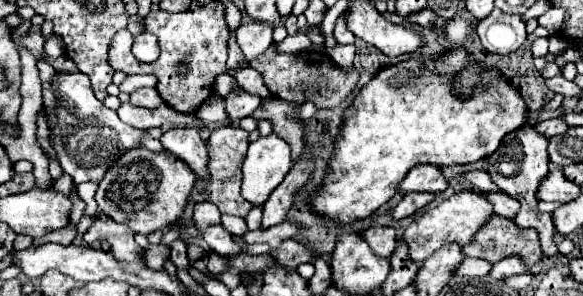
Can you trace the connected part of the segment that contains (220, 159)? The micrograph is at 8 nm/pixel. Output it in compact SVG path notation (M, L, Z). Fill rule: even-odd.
M219 126L213 130L211 138L207 140L207 152L209 152L207 168L211 174L211 186L209 186L207 200L211 200L219 208L221 214L245 218L247 212L253 208L253 204L241 196L241 164L243 164L247 146L249 146L249 132L237 126Z

